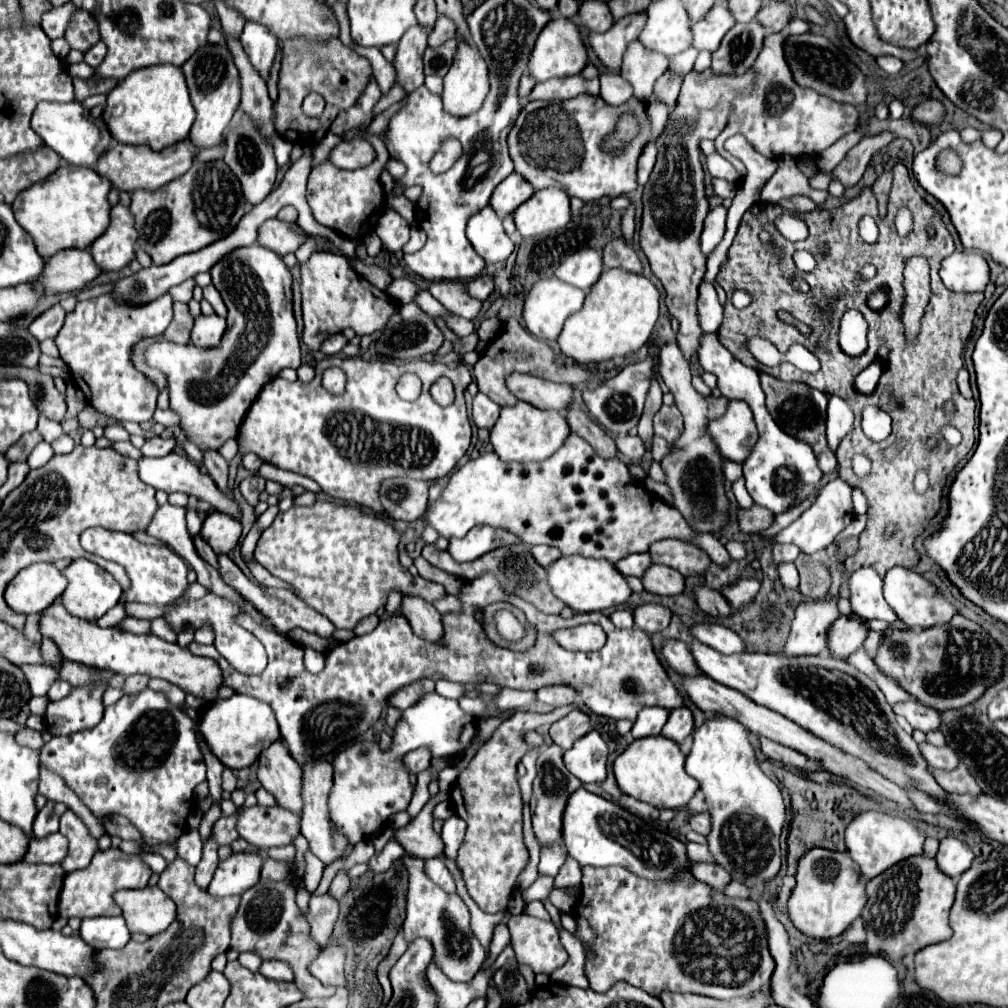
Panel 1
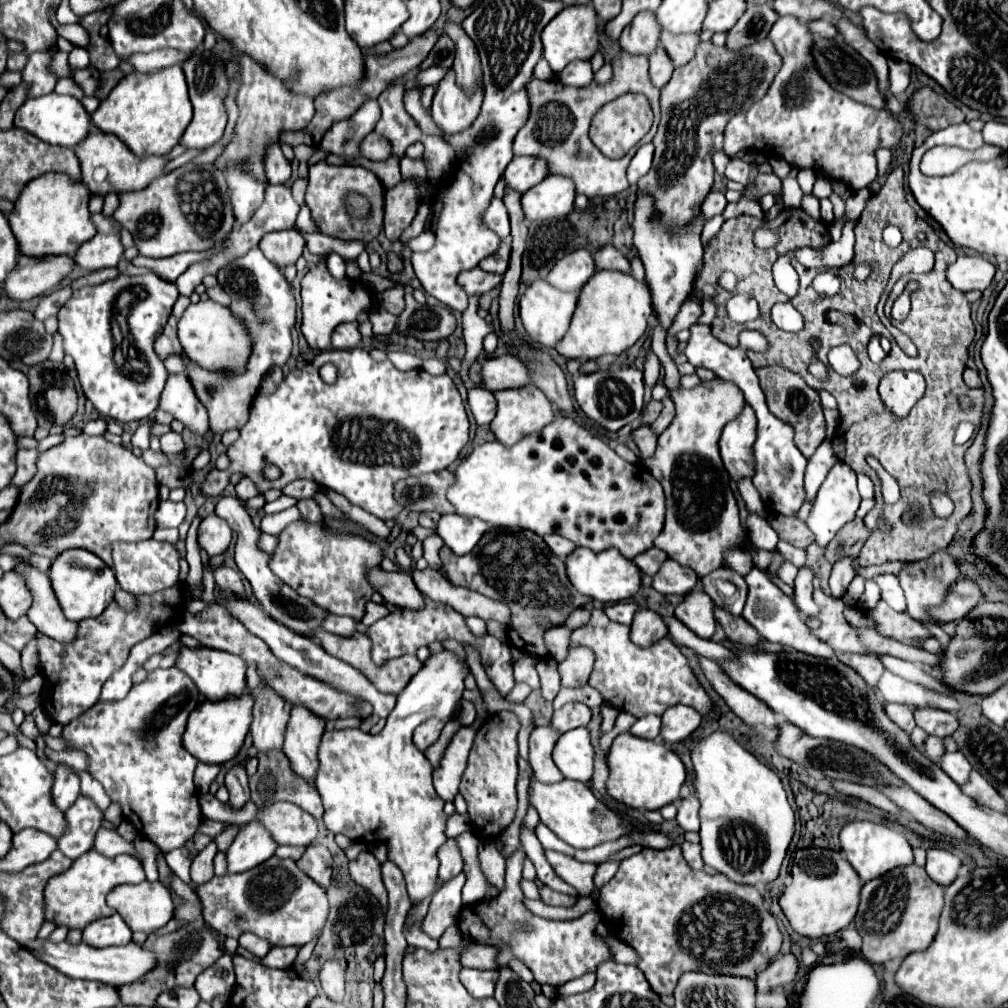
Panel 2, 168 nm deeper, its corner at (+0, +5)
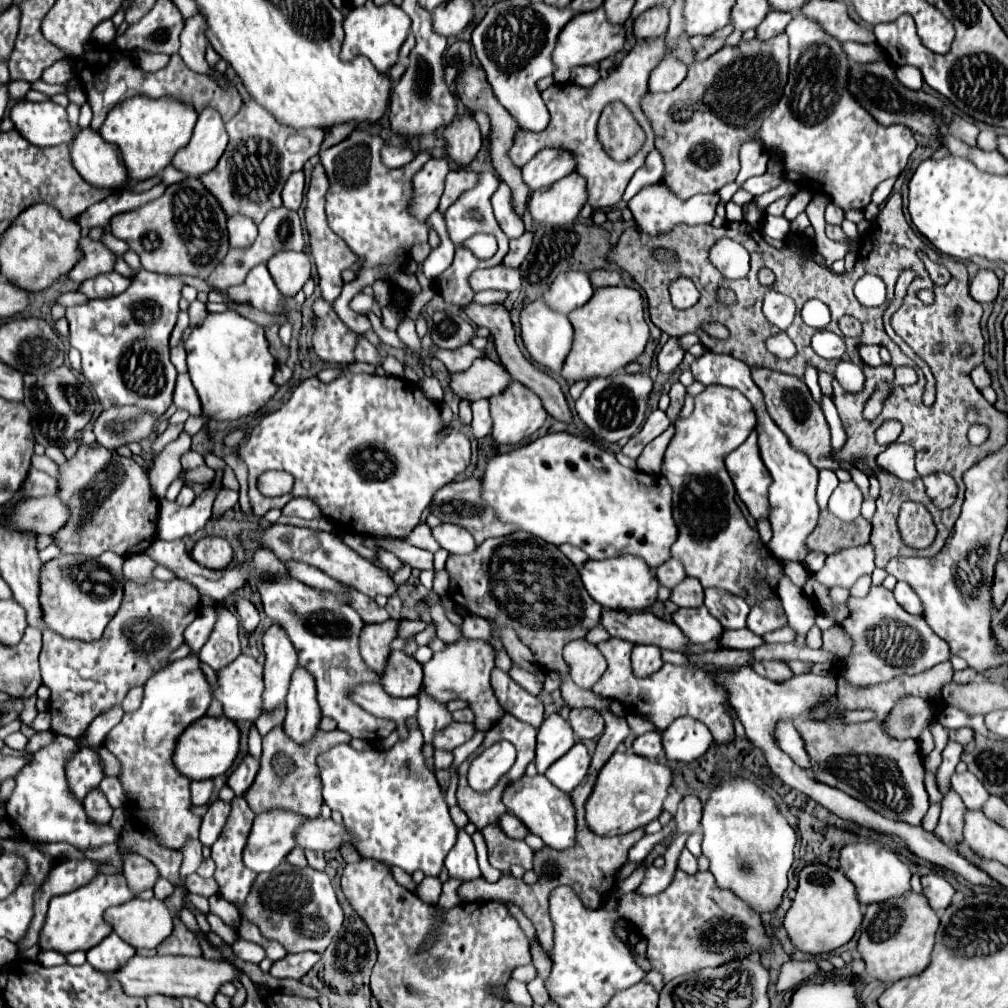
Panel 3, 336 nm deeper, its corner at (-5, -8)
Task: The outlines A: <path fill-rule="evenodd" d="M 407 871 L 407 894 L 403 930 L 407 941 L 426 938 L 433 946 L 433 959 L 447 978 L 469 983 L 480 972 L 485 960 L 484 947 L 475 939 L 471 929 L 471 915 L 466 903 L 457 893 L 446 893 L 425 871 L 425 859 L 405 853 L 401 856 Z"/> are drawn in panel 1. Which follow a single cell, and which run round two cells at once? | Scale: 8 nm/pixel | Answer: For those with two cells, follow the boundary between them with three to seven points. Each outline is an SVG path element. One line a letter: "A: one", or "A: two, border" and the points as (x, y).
A: one

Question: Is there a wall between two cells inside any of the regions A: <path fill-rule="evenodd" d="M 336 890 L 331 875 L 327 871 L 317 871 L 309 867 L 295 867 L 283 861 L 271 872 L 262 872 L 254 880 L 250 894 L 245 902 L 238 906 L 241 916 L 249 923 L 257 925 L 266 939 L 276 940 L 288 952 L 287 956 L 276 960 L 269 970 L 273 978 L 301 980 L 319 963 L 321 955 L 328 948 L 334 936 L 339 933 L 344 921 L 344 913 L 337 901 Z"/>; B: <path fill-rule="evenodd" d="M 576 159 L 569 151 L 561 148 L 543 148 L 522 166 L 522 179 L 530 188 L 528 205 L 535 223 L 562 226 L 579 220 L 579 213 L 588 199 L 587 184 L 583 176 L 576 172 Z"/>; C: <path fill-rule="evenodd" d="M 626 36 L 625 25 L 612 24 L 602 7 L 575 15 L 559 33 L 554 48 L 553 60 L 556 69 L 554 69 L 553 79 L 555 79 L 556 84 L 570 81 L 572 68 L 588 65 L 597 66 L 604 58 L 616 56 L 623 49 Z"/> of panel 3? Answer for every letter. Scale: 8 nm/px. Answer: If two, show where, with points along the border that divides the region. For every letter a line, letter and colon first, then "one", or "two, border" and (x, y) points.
A: two, border (288, 953), (305, 950), (321, 953)
B: two, border (575, 171), (573, 170), (564, 175), (546, 188), (540, 188), (531, 192)
C: one

